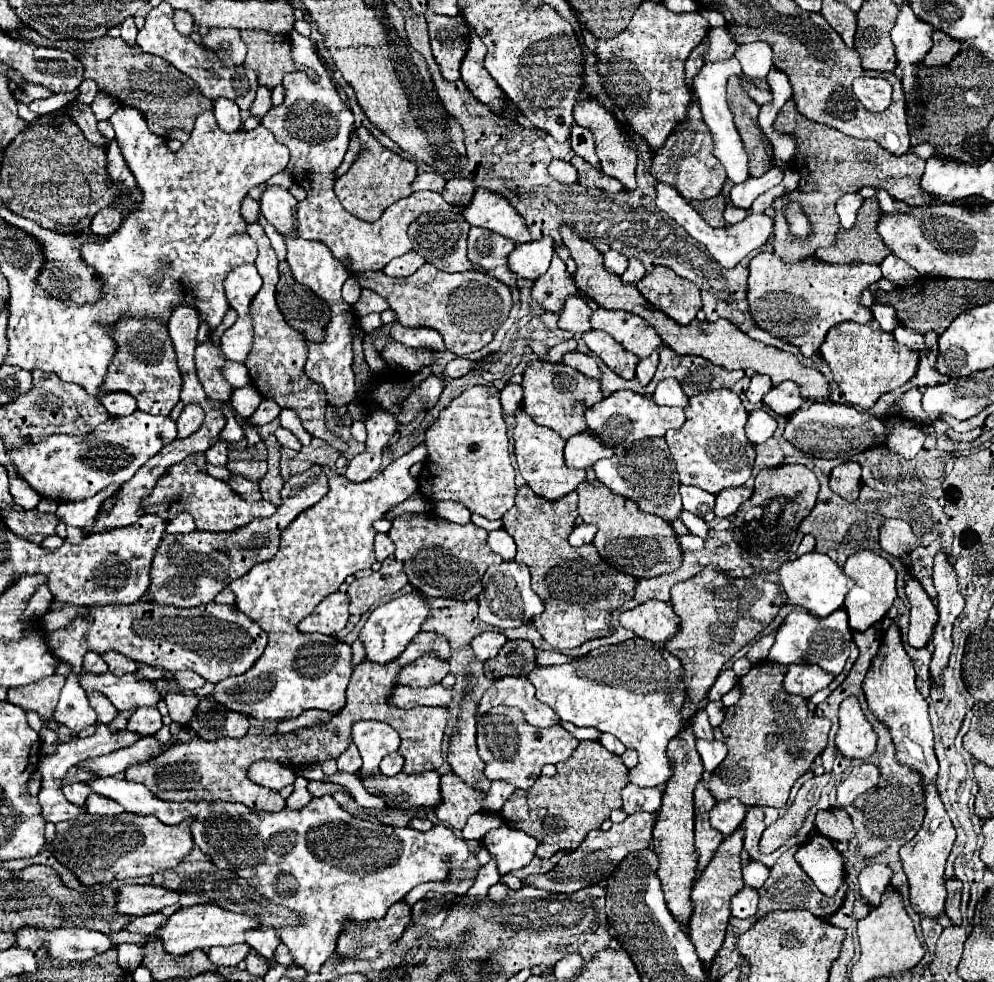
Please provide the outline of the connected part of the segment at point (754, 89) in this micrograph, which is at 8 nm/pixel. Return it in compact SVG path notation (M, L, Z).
M739 76L739 80L741 80L741 86L745 88L745 92L749 94L749 98L753 98L759 106L773 102L773 92L771 92L771 90L763 90L763 88L755 86L755 84L753 84L749 78L745 78L745 76Z

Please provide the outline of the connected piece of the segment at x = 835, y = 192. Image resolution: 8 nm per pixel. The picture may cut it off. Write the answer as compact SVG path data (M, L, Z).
M793 100L785 102L785 106L779 110L775 128L779 132L795 134L799 138L799 154L793 162L801 170L801 182L799 188L793 190L791 200L797 200L805 212L809 212L809 220L813 224L815 234L811 238L793 238L787 232L787 224L781 218L781 212L775 212L775 230L773 230L773 252L783 262L799 262L803 258L811 258L815 250L827 248L835 242L839 232L839 220L833 216L833 208L839 196L847 192L857 192L861 186L873 186L873 188L885 188L895 200L901 200L909 206L925 206L925 204L941 204L937 196L925 194L923 188L919 188L919 180L923 174L923 160L917 158L913 152L907 152L903 156L895 156L881 148L873 140L857 140L851 136L845 136L843 132L829 128L825 124L807 120L795 110Z

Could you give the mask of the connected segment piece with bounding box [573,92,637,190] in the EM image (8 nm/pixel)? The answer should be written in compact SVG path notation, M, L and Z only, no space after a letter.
M577 94L577 102L575 102L575 122L583 128L591 128L591 134L595 136L595 148L597 148L597 156L601 162L601 170L607 176L613 176L615 180L619 180L623 184L625 190L635 190L635 166L637 166L637 152L629 150L625 138L621 136L621 132L617 130L617 122L613 120L611 114L605 112L603 106L599 106L597 102L589 102L585 94Z

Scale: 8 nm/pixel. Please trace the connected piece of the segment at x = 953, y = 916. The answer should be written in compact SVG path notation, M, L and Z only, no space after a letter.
M947 880L947 902L945 902L945 914L949 916L949 920L959 926L961 924L961 912L959 912L959 904L961 904L961 888L963 884L959 880Z

